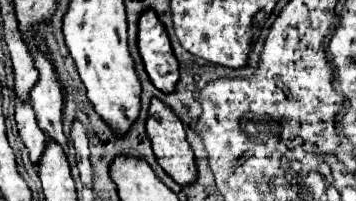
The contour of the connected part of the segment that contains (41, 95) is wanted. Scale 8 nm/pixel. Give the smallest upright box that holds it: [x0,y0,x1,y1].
[29,50,67,154]

